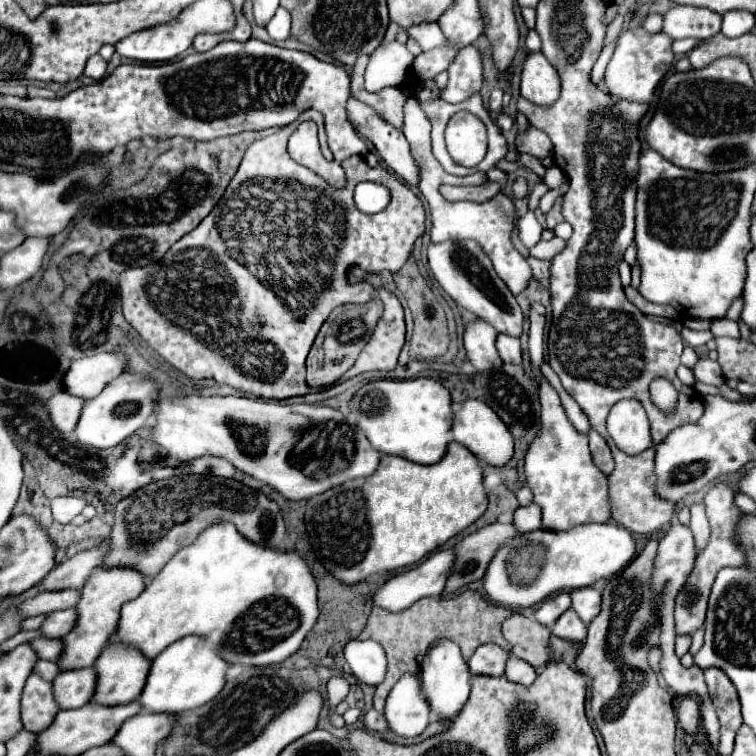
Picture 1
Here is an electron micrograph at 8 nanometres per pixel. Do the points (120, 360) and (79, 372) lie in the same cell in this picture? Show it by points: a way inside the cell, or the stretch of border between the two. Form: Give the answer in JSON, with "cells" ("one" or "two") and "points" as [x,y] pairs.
{"cells":"one","points":[[99,366]]}

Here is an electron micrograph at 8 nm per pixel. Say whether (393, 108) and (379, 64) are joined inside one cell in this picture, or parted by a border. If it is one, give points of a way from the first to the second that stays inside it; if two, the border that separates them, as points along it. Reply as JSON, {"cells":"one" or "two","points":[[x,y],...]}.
{"cells":"two","points":[[369,56],[363,76],[368,93],[379,93],[382,89],[387,88],[400,88],[406,91]]}

